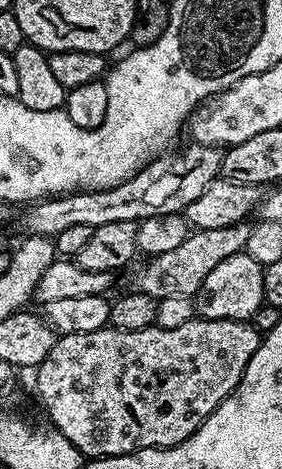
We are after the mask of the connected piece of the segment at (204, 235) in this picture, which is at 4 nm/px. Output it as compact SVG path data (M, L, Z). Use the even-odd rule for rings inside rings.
M245 224L190 233L189 237L183 240L183 244L179 244L179 248L149 258L146 266L134 276L132 289L136 293L158 300L171 296L193 298L201 289L203 280L207 280L211 268L215 268L215 264L227 260L227 256L235 256L244 251L248 235L249 226Z

